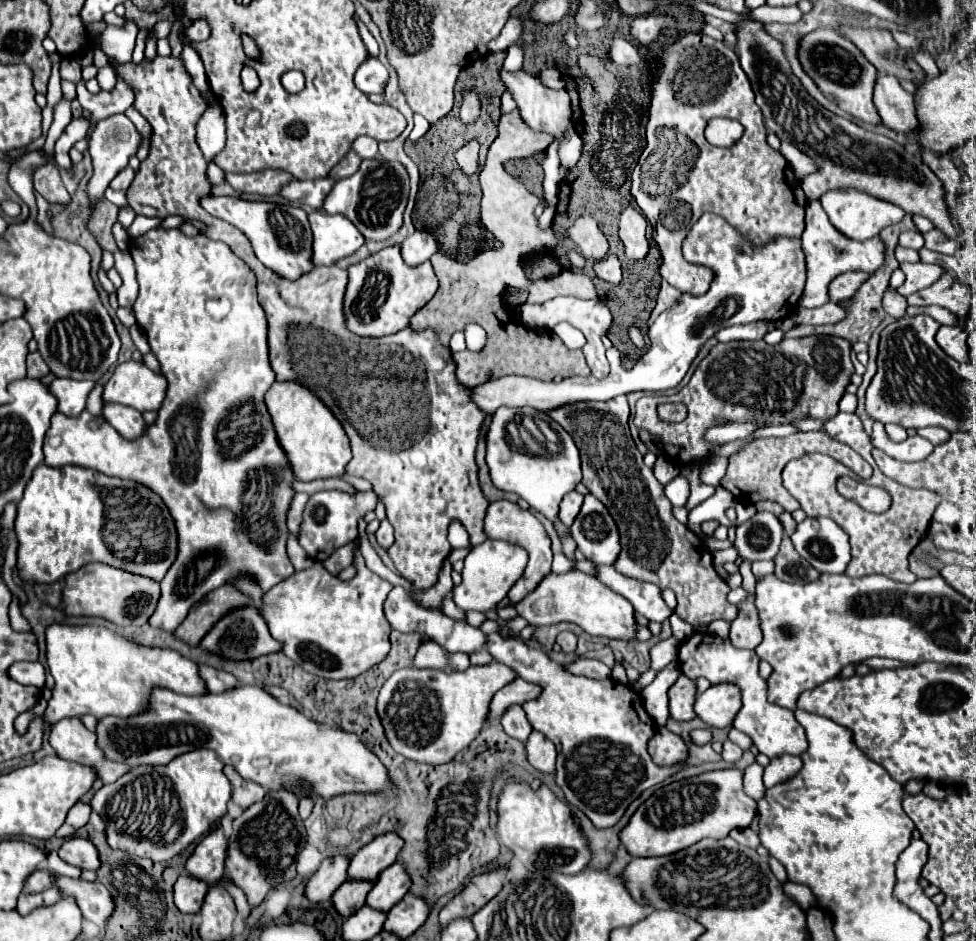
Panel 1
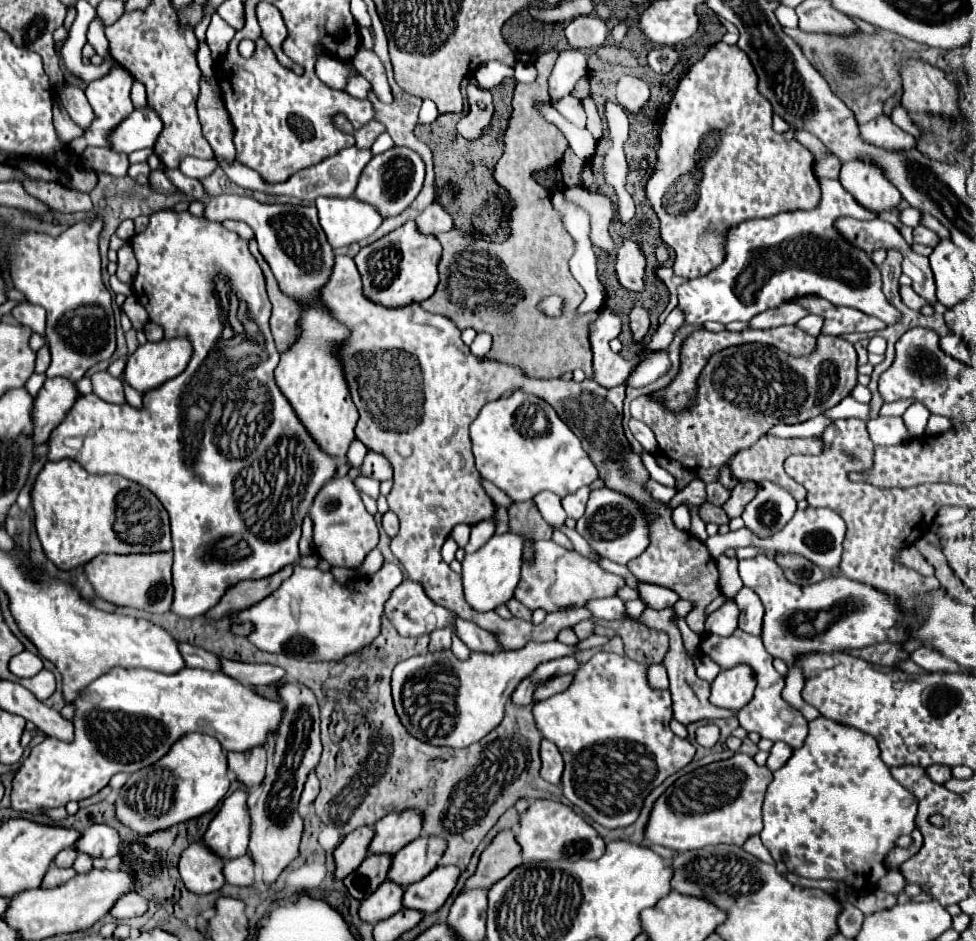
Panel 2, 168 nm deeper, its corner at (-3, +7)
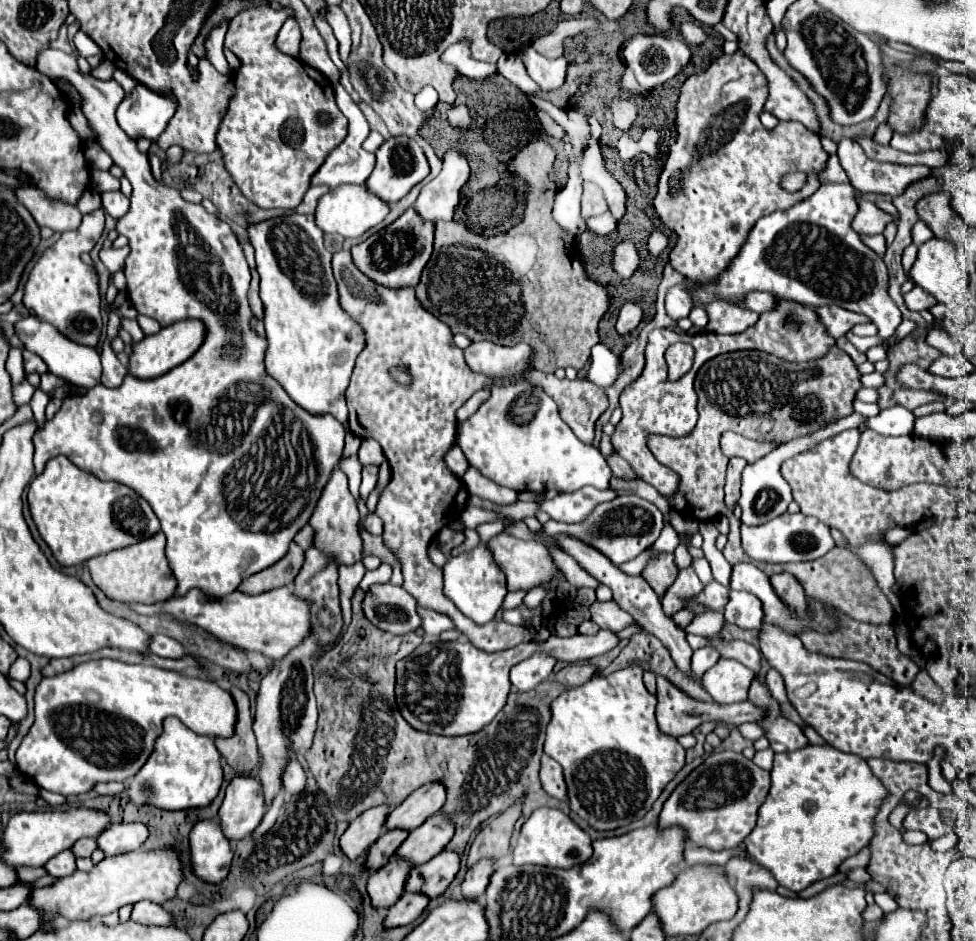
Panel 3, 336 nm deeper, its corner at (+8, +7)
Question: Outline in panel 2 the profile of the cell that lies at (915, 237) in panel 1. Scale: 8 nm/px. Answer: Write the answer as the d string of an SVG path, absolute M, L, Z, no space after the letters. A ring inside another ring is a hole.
M915 227L913 229L913 241L921 243L921 245L935 247L939 243L939 237L931 229L927 229L927 227Z

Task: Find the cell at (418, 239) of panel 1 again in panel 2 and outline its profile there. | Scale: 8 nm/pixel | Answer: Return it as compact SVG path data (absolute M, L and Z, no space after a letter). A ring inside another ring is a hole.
M435 201L431 203L417 219L415 219L419 233L423 235L437 235L443 231L451 231L453 223L451 223L451 215Z

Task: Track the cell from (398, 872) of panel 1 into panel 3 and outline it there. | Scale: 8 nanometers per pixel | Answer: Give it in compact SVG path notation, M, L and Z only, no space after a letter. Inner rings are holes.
M434 815L426 819L418 829L410 831L410 837L396 851L398 857L412 861L414 865L422 865L436 857L456 833L456 825L448 815Z

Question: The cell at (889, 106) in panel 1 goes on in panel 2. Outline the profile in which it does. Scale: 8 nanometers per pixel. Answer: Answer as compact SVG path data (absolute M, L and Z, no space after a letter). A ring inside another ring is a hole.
M895 105L895 107L893 107L893 111L891 111L891 121L893 121L897 127L901 127L903 131L911 133L913 137L919 137L919 129L913 125L913 121L911 121L909 113L903 109L903 105Z

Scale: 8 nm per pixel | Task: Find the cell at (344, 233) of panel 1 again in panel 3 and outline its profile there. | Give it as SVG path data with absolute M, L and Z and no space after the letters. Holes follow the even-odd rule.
M340 185L332 191L328 191L318 201L316 209L316 225L324 233L338 233L342 237L360 237L370 227L384 221L384 217L390 213L390 205L384 203L380 197L372 195L364 185Z

